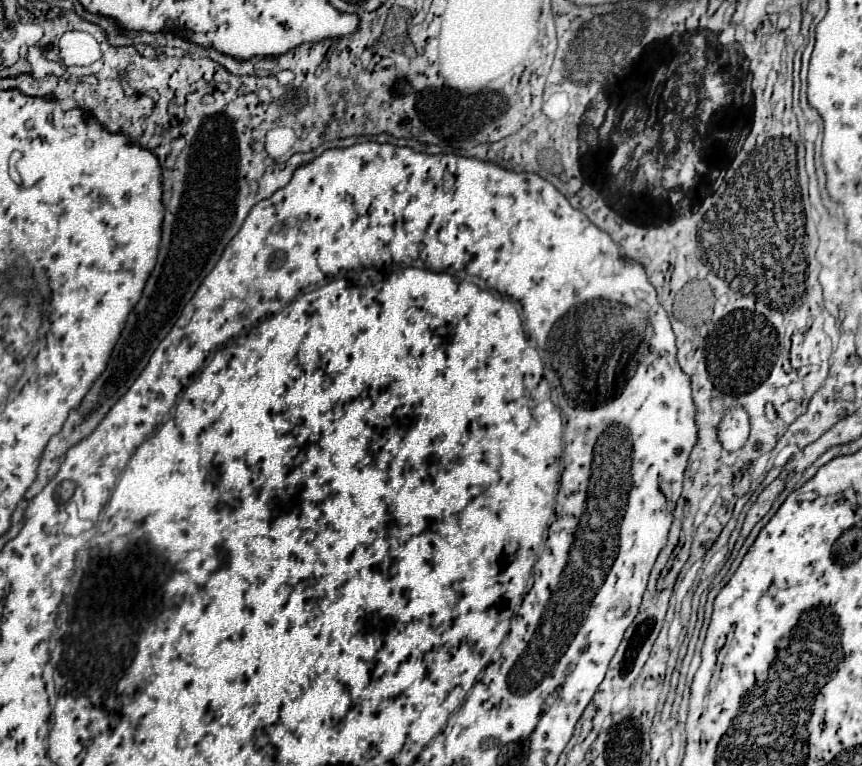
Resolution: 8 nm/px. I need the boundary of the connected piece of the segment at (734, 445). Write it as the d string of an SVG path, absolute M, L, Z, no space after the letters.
M743 408L727 412L719 424L719 440L727 452L739 450L749 436L749 416Z

